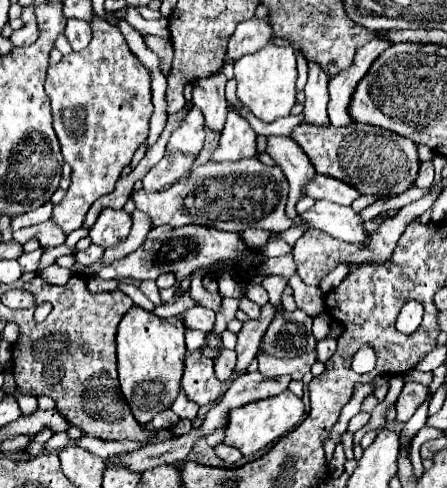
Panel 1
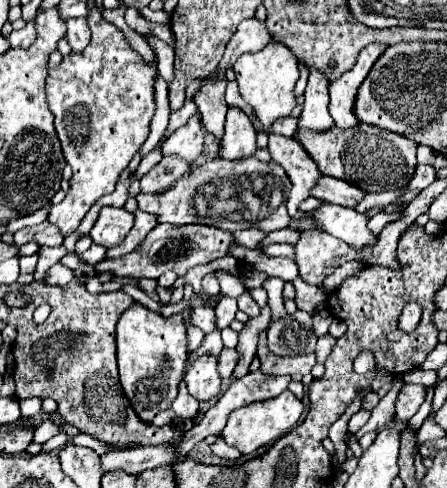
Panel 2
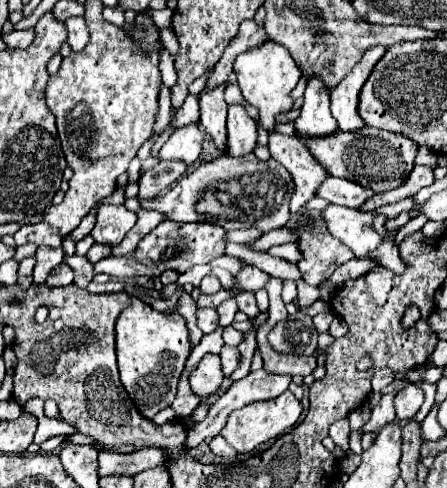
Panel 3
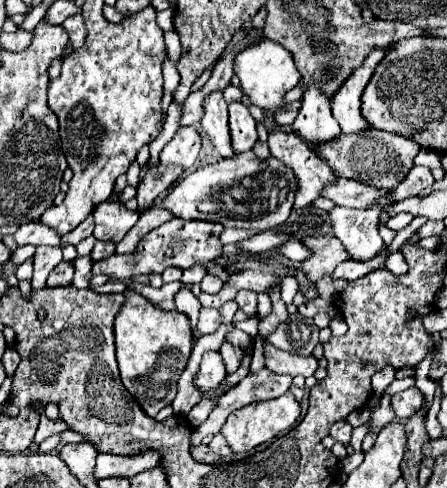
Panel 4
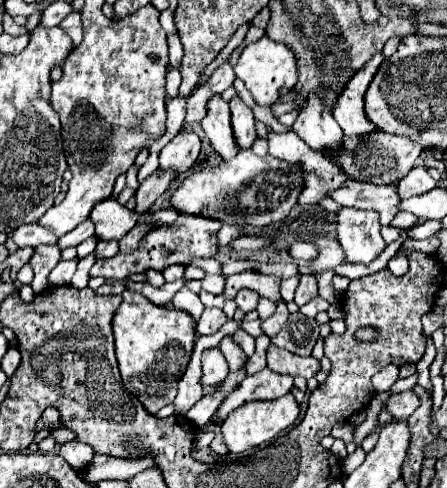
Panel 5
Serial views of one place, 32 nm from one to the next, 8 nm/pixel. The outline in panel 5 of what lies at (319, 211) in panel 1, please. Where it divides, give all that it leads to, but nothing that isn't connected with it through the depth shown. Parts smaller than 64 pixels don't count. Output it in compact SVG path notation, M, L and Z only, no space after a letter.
M342 208L336 212L338 242L344 250L344 264L370 264L386 248L380 234L378 212Z

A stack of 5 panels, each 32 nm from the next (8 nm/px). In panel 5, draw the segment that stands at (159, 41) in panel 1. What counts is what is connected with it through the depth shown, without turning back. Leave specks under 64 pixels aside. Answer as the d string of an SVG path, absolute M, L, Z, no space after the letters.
M170 68L170 70L167 70L167 76L166 76L166 92L167 95L171 98L177 97L177 87L181 84L181 74L179 70L176 70L175 68Z

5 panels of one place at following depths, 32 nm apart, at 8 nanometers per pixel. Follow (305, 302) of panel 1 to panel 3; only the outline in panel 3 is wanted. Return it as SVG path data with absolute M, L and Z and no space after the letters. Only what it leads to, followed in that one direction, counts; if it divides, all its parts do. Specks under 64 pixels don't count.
M296 280L296 284L298 284L298 298L300 298L298 306L310 306L312 302L316 302L320 298L318 286L310 286L304 280Z

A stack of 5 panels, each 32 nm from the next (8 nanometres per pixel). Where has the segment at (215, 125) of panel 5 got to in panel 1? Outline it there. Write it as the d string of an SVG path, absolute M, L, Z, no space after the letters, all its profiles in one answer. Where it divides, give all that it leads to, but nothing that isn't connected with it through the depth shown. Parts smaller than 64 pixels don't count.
M222 72L196 80L192 102L202 110L206 126L212 132L222 132L224 128L224 116L228 112L228 102L224 98L224 86L226 76Z

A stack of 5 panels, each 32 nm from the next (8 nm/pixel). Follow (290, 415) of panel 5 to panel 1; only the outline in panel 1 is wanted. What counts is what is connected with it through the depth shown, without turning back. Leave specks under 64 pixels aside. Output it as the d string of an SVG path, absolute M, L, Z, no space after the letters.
M284 390L282 394L266 398L266 400L256 400L256 402L244 404L244 406L240 406L240 408L236 408L236 410L230 412L230 416L228 416L228 428L224 430L226 432L224 442L228 446L238 448L244 456L250 456L250 454L262 450L262 448L266 448L268 444L278 442L292 428L296 428L298 422L300 422L300 418L302 418L302 414L304 414L304 404L290 390Z

